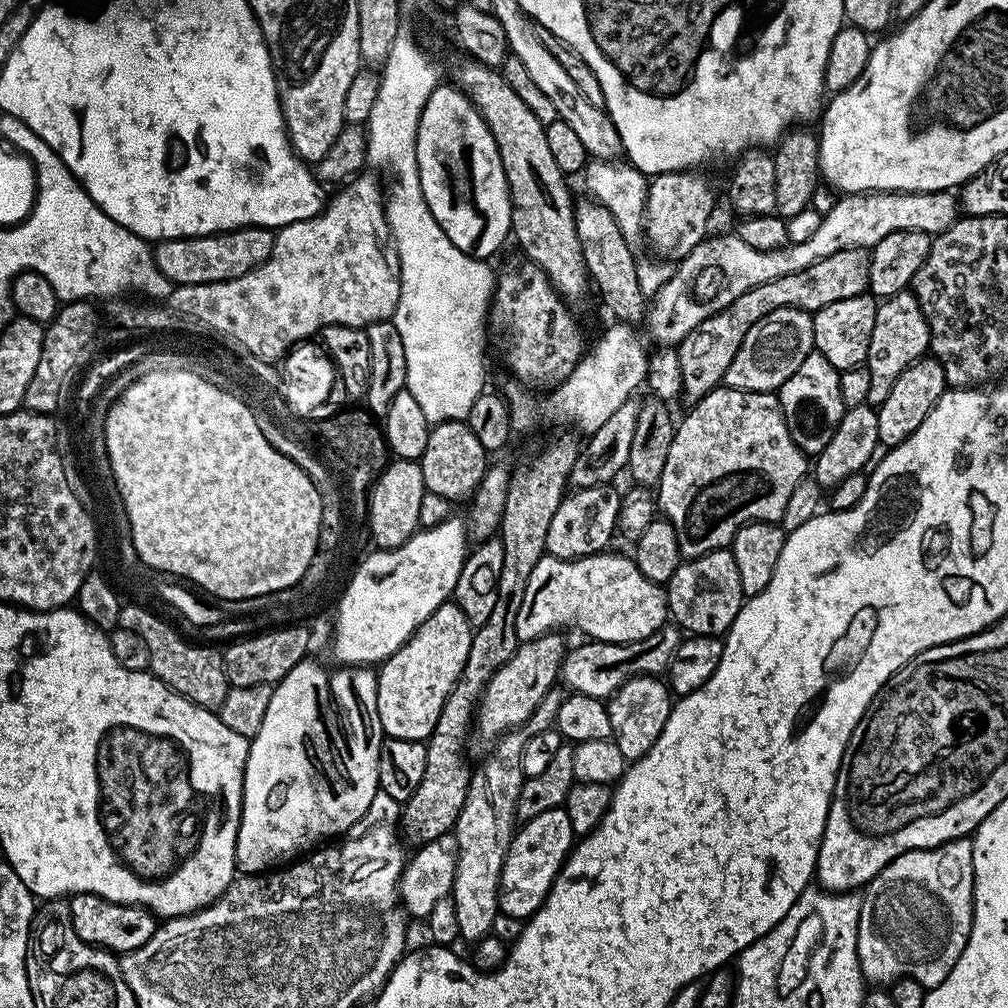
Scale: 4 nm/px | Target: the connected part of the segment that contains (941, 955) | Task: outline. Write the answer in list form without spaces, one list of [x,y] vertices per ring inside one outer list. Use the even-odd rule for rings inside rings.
[[[971,839],[951,840],[937,848],[916,848],[913,852],[904,852],[898,858],[890,861],[862,892],[862,910],[858,922],[858,962],[865,981],[872,986],[891,986],[895,980],[904,976],[914,978],[925,990],[941,984],[954,970],[954,962],[966,950],[966,942],[972,929],[972,911],[974,910],[974,850]]]

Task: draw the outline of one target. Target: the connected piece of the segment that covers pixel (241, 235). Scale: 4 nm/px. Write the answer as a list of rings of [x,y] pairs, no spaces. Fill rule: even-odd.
[[[235,228],[232,232],[219,232],[213,236],[191,236],[177,240],[162,240],[155,245],[154,255],[158,270],[172,286],[226,282],[250,274],[274,250],[276,232],[270,228]]]

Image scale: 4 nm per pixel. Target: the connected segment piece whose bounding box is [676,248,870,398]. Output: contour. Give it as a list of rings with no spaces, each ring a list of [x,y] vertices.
[[[847,248],[838,254],[830,254],[830,258],[822,258],[806,270],[785,274],[782,278],[774,278],[774,282],[762,282],[762,286],[746,290],[746,294],[742,294],[731,306],[715,312],[694,326],[694,330],[690,330],[690,334],[686,334],[686,338],[682,338],[676,348],[681,366],[683,395],[699,398],[717,388],[730,362],[734,362],[734,354],[738,346],[742,346],[742,338],[746,338],[750,326],[766,318],[766,314],[774,309],[797,308],[815,314],[822,306],[830,306],[830,302],[842,302],[842,298],[865,295],[870,278],[868,258],[869,253],[863,248]]]

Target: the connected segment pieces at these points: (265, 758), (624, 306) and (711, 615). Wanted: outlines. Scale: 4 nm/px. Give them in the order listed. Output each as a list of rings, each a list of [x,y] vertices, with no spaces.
[[[305,658],[301,664],[294,666],[286,678],[282,678],[275,685],[270,698],[270,707],[266,710],[266,718],[262,718],[262,726],[258,734],[251,737],[248,745],[248,757],[244,767],[244,801],[240,811],[240,825],[238,826],[238,838],[236,839],[236,871],[240,874],[264,874],[269,870],[279,869],[287,865],[295,852],[304,854],[313,846],[321,842],[328,842],[331,836],[343,837],[347,828],[351,829],[366,814],[370,802],[374,802],[374,794],[380,791],[380,779],[378,778],[378,758],[380,747],[384,745],[385,734],[382,730],[382,722],[378,718],[378,690],[376,689],[377,673],[368,666],[340,666],[337,672],[328,673],[320,664],[315,664],[312,658]]]
[[[590,198],[575,203],[575,229],[578,233],[580,249],[583,260],[586,262],[587,270],[593,285],[600,292],[600,298],[605,308],[613,315],[615,321],[633,326],[641,325],[647,315],[646,297],[641,292],[637,276],[637,259],[633,258],[629,239],[622,233],[614,216],[606,207]]]
[[[728,548],[685,559],[678,570],[674,570],[674,578],[668,580],[666,595],[671,619],[685,633],[694,636],[723,637],[730,630],[734,618],[738,618],[746,599],[742,581],[738,578],[738,565]]]

